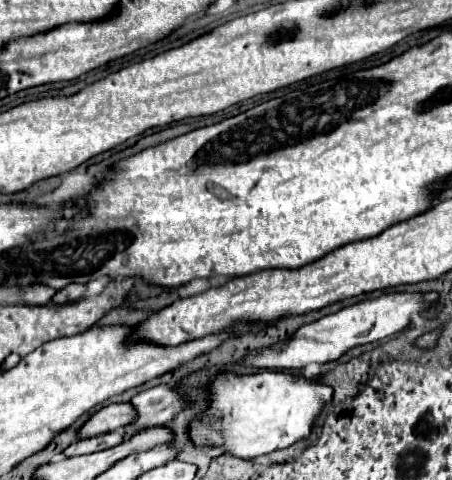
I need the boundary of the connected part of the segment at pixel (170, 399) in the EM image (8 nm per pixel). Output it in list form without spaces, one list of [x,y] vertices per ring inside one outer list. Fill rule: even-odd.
[[[159,385],[137,393],[131,399],[131,405],[135,407],[137,417],[135,423],[131,423],[131,427],[125,427],[125,439],[139,433],[141,429],[165,425],[175,417],[175,413],[179,413],[185,407],[185,403],[179,401],[177,391],[167,385]]]

